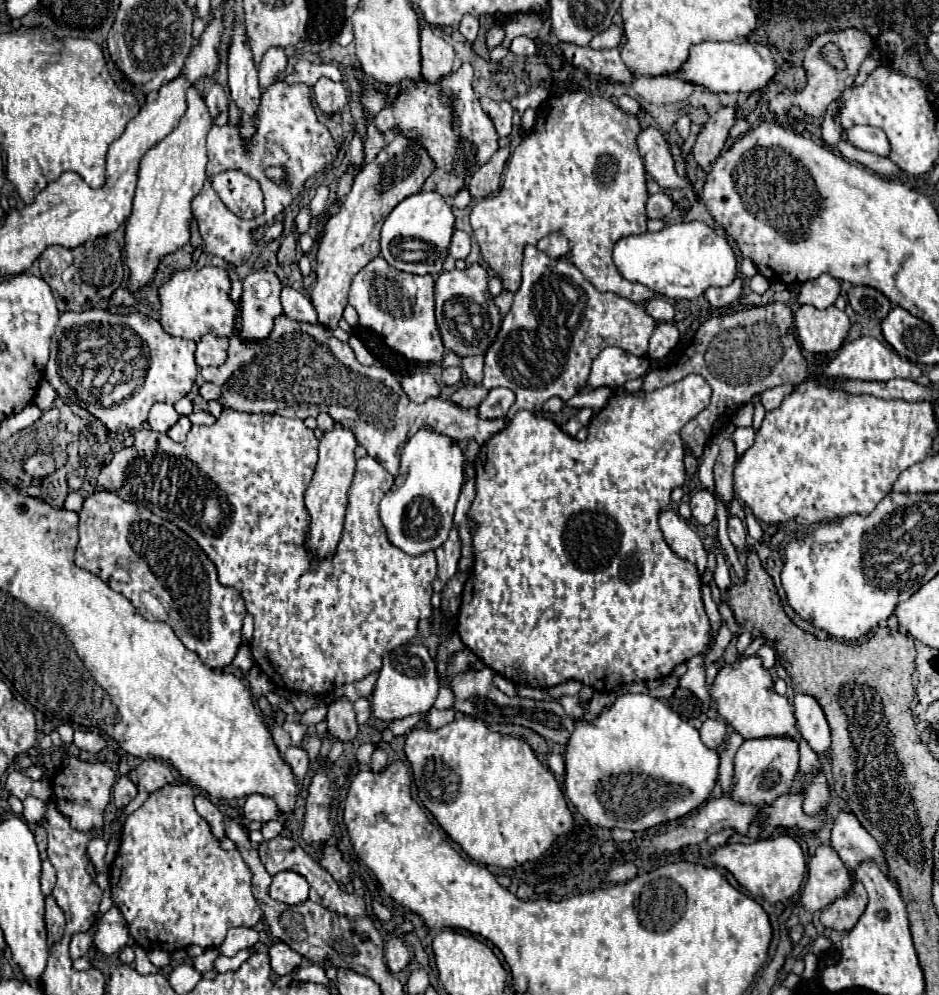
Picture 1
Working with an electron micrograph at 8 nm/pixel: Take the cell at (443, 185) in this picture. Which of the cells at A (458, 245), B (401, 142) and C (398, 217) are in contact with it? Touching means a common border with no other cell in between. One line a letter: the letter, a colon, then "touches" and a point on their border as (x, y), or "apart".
A: apart
B: touches (426, 178)
C: touches (435, 192)

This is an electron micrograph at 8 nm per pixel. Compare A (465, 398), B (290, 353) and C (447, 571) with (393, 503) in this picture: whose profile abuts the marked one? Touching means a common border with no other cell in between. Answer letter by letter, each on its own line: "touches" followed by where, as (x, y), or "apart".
A: apart
B: touches (414, 434)
C: touches (444, 541)

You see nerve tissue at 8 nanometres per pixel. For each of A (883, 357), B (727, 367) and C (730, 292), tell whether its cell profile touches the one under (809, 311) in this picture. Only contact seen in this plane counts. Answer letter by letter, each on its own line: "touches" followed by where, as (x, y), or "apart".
A: touches (840, 347)
B: touches (796, 335)
C: apart

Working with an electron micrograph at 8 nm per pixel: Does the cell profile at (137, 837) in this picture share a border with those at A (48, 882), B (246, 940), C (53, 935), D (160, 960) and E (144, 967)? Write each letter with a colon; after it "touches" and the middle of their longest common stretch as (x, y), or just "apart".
A: apart
B: touches (231, 928)
C: apart
D: touches (158, 948)
E: touches (141, 947)

